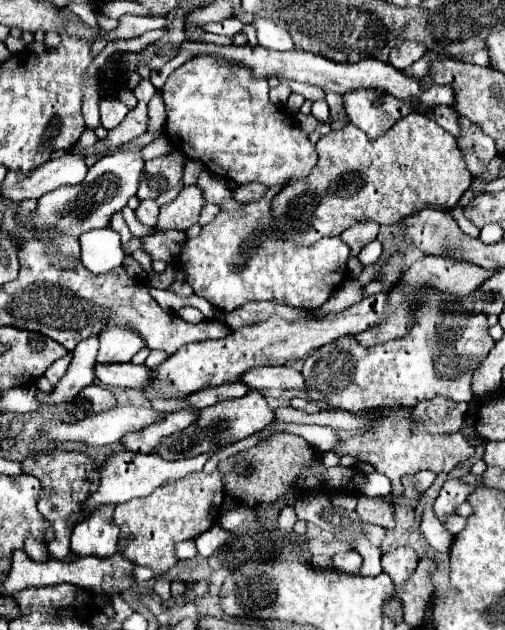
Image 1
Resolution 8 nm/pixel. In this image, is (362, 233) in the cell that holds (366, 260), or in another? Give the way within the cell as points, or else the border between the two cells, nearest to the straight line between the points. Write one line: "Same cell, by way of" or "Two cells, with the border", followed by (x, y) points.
Two cells, with the border (357, 257), (367, 244), (377, 239)

